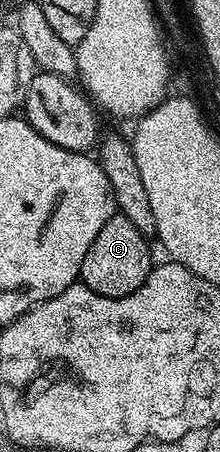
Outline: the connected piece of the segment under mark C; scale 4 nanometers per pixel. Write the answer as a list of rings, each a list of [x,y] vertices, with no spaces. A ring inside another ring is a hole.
[[[117,211],[113,217],[106,219],[106,223],[102,223],[102,231],[98,231],[94,243],[90,243],[90,251],[86,251],[86,259],[82,259],[79,284],[90,287],[90,291],[103,297],[125,297],[138,291],[138,287],[146,283],[154,264],[148,241],[146,234],[138,231],[130,219]]]

